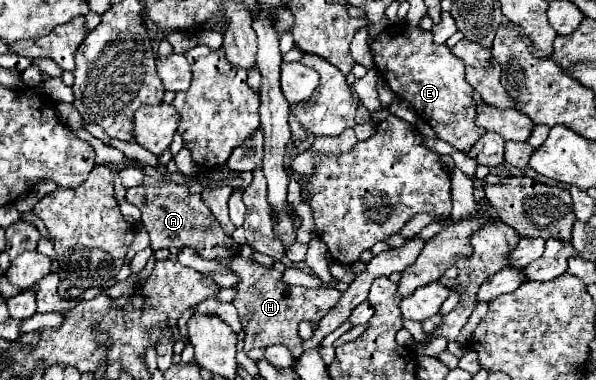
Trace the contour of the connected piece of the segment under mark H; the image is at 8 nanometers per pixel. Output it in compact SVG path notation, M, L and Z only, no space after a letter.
M235 257L229 265L229 269L239 277L239 283L233 287L235 299L231 301L241 317L241 325L245 331L245 345L243 351L249 353L255 347L271 347L271 345L285 345L293 357L299 357L301 337L297 335L297 327L301 321L319 323L323 315L339 301L341 291L333 287L309 287L287 285L281 281L281 275L285 271L285 265L281 261L275 261L273 267L265 267L261 263L255 263L251 259Z

